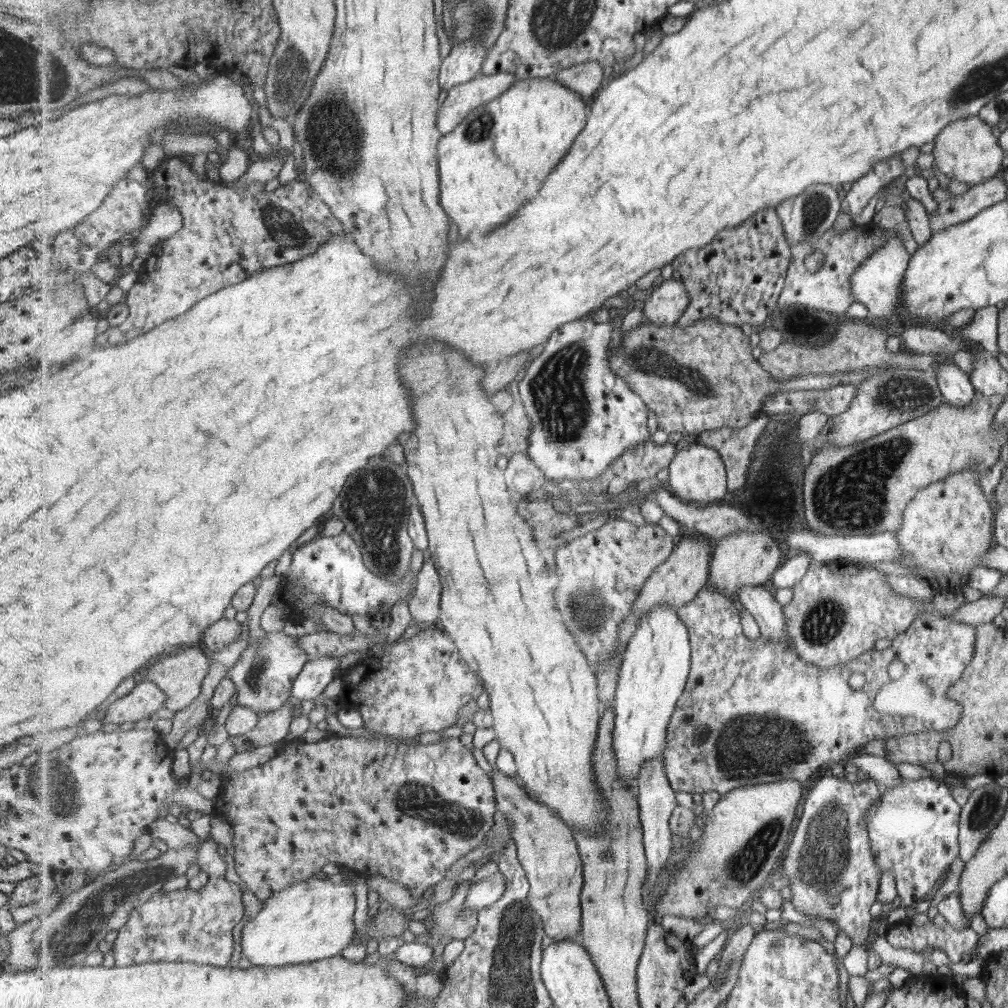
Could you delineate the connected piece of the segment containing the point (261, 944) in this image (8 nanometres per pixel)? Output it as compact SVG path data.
M334 872L327 873L327 878L311 877L295 883L283 891L273 894L262 902L261 910L244 925L241 932L241 954L255 966L289 966L325 960L341 954L355 940L355 894L353 886L342 882L341 876Z

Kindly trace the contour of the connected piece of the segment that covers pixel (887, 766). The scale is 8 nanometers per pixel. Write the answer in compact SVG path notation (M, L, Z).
M862 752L852 756L850 761L866 774L868 780L875 781L883 790L903 780L887 758L871 756Z

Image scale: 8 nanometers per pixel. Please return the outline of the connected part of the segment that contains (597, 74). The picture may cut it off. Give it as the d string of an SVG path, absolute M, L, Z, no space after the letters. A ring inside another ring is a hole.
M587 62L585 64L575 65L571 68L563 69L555 73L553 78L565 84L567 88L579 92L587 104L593 102L595 94L601 89L603 82L603 64L599 62Z

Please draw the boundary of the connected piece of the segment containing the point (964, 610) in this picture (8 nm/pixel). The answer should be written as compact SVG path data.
M995 595L995 597L981 596L975 601L966 602L957 607L953 613L949 614L949 617L953 617L955 621L973 626L991 623L1003 610L1003 602L1005 602L1005 596L1003 595Z

